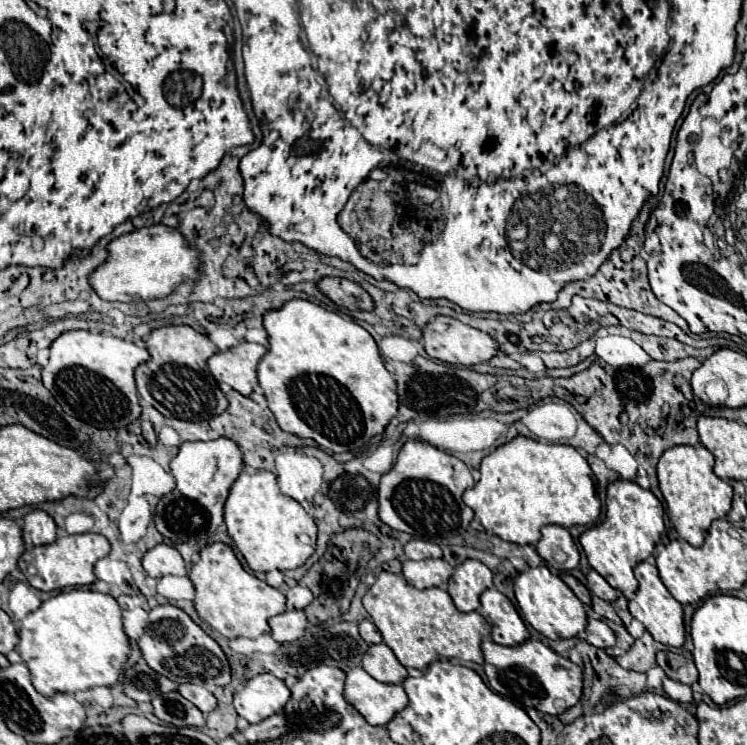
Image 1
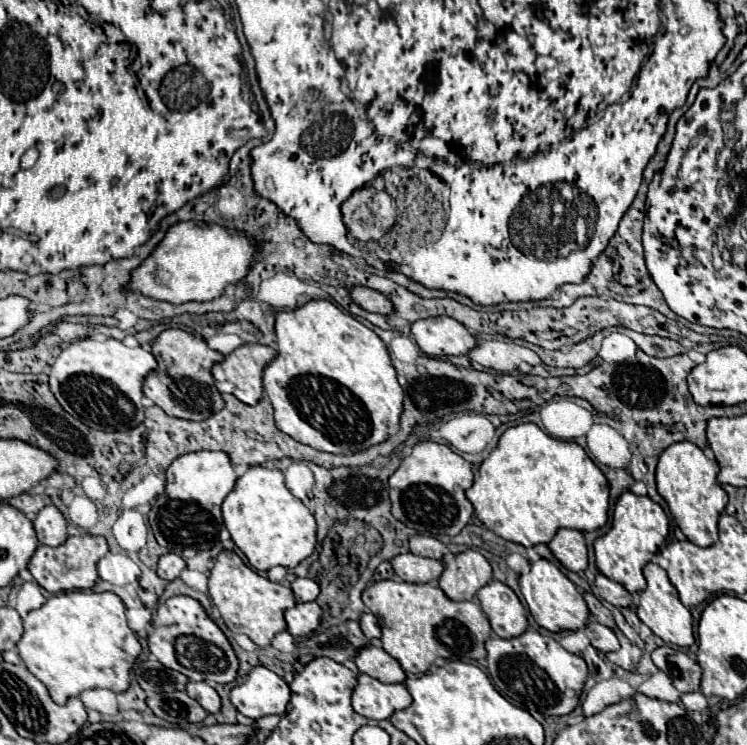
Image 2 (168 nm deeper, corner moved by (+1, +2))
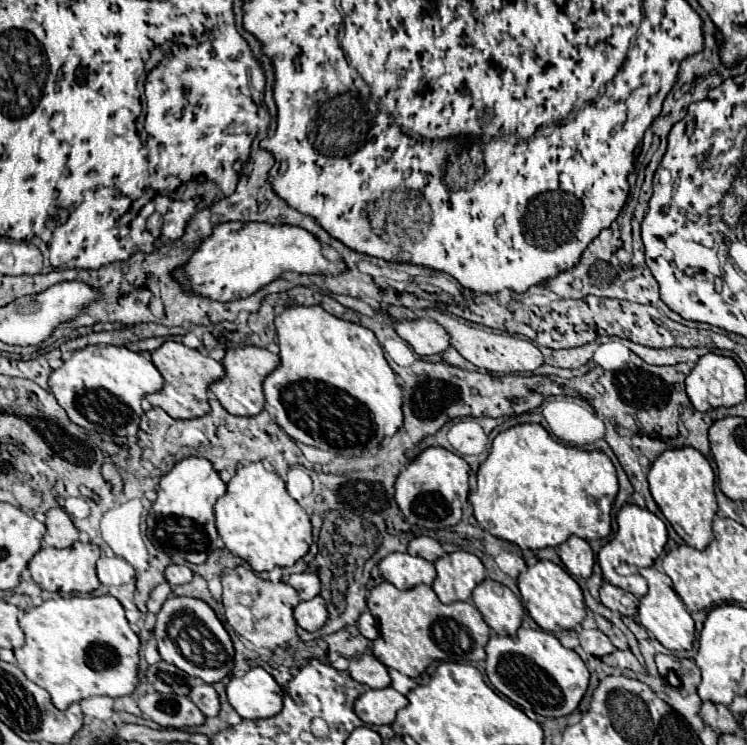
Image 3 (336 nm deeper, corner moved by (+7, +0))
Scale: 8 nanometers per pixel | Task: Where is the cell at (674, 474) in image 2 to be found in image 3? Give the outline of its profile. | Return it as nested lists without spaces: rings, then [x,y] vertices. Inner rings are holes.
[[[674,448],[662,452],[648,472],[650,492],[664,518],[672,524],[678,536],[692,548],[704,550],[712,540],[712,518],[718,510],[714,496],[714,470],[710,462],[694,448]]]

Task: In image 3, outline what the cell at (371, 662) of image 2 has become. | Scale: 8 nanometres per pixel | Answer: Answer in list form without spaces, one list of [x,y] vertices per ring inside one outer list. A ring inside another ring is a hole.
[[[366,652],[362,656],[356,656],[356,658],[350,658],[348,672],[356,682],[360,682],[368,688],[390,686],[390,676],[388,676],[386,666],[380,660],[376,660],[370,652]]]

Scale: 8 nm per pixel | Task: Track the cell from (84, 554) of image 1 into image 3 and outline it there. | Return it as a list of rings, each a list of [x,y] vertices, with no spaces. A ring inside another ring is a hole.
[[[76,542],[70,548],[58,550],[58,548],[42,548],[28,564],[28,570],[32,574],[32,580],[40,584],[44,590],[50,592],[78,592],[78,594],[90,594],[100,586],[100,580],[96,576],[96,562],[100,558],[100,548],[94,544],[82,544]]]

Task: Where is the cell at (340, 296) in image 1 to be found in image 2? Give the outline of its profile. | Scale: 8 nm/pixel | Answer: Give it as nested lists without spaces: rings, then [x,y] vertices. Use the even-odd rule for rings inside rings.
[[[350,288],[350,298],[354,304],[358,304],[360,308],[368,310],[368,312],[374,312],[374,314],[390,314],[394,308],[392,308],[392,302],[382,296],[380,292],[372,290],[372,288]]]

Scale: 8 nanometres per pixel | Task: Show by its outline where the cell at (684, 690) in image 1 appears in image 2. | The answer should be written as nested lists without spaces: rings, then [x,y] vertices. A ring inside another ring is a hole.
[[[688,692],[688,694],[682,694],[680,702],[692,710],[692,712],[700,712],[702,714],[702,720],[708,720],[710,712],[708,712],[708,698],[702,694],[702,692]]]

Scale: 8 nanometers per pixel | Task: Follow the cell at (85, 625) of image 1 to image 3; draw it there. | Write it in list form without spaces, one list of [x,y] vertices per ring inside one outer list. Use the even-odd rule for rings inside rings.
[[[56,596],[44,604],[30,608],[20,616],[20,628],[26,634],[22,648],[14,650],[18,668],[32,680],[50,692],[52,704],[58,710],[66,710],[72,702],[80,702],[90,696],[120,698],[134,692],[138,686],[138,650],[140,638],[130,628],[122,604],[114,596]]]

